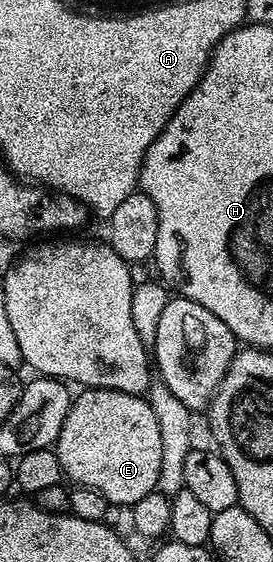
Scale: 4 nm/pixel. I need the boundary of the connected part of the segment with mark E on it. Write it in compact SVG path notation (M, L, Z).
M85 388L78 391L69 405L69 413L63 422L63 430L59 430L59 438L55 445L58 462L62 473L74 481L74 485L90 488L103 496L108 503L132 506L145 495L149 495L157 487L160 476L160 458L163 443L159 434L159 423L144 395L132 396L119 390L106 388Z

